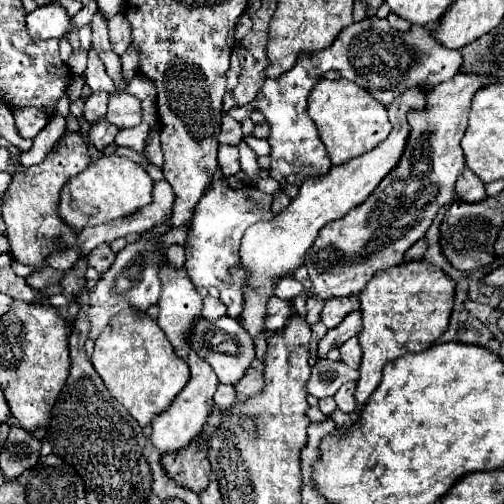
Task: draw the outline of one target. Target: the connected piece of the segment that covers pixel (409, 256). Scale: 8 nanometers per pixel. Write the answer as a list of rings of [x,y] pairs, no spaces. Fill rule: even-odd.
[[[418,240],[416,244],[412,244],[412,248],[408,248],[408,252],[404,256],[404,262],[408,262],[408,260],[420,260],[424,256],[424,250],[426,250],[426,242]]]

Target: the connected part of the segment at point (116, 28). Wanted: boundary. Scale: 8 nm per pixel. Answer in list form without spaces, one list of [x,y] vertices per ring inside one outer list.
[[[116,14],[114,18],[108,20],[108,34],[113,51],[118,56],[122,56],[126,52],[126,48],[130,46],[130,42],[132,42],[130,24],[128,24],[124,14]]]

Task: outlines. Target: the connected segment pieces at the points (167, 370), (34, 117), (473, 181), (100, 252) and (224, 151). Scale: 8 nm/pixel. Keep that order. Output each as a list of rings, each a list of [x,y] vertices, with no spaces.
[[[134,310],[118,314],[102,330],[94,342],[94,354],[90,360],[110,394],[130,412],[130,416],[134,416],[134,420],[138,420],[142,428],[174,402],[190,378],[188,364],[174,354],[174,348],[160,326],[148,314]]]
[[[34,107],[28,108],[15,108],[13,111],[15,117],[15,125],[18,130],[18,134],[22,138],[34,138],[46,124],[50,118],[46,118],[40,110],[36,110]]]
[[[466,168],[460,176],[460,180],[456,182],[456,196],[460,202],[482,202],[486,198],[486,190],[484,190],[484,182],[478,180],[478,176],[474,176],[474,172],[470,168]]]
[[[102,244],[102,246],[94,248],[88,254],[88,264],[92,268],[96,268],[96,272],[102,276],[110,268],[110,264],[112,264],[112,250],[110,250],[110,246],[108,244]]]
[[[220,146],[218,148],[218,166],[224,174],[224,178],[234,176],[240,172],[240,162],[238,162],[238,148],[236,146]]]

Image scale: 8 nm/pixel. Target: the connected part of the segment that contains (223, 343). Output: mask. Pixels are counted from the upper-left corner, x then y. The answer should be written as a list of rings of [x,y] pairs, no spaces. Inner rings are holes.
[[[222,316],[218,320],[198,318],[194,322],[194,328],[190,330],[188,344],[194,352],[198,352],[198,356],[202,356],[202,360],[206,360],[212,366],[214,374],[218,376],[218,380],[222,384],[236,384],[246,374],[246,370],[250,368],[250,364],[254,360],[252,338],[242,330],[238,320],[232,320],[228,316]]]

